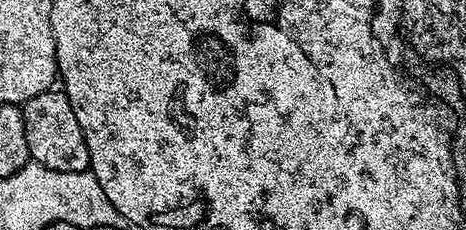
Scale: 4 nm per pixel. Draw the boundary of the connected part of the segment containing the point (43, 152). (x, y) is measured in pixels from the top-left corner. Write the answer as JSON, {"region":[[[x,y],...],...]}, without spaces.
{"region":[[[49,90],[30,98],[22,105],[26,146],[28,155],[35,163],[59,172],[87,172],[90,154],[82,126],[74,118],[74,106],[70,106],[68,95],[62,90]]]}

